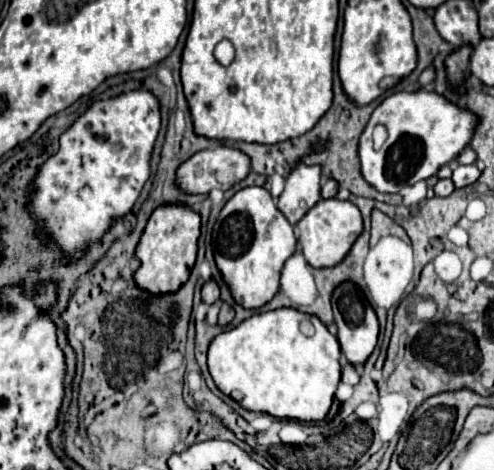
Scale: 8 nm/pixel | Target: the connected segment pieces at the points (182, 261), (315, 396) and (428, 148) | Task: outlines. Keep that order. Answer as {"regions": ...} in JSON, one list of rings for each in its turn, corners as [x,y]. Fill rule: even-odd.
{"regions":[[[[174,204],[156,208],[136,248],[136,258],[140,260],[140,266],[134,272],[136,286],[150,294],[176,292],[188,280],[190,270],[196,262],[198,236],[200,236],[200,214],[192,212],[186,206],[174,206]]],[[[294,308],[256,314],[234,330],[216,336],[208,350],[208,368],[220,392],[236,400],[242,408],[300,422],[320,422],[326,418],[342,376],[338,338],[332,336],[316,316],[302,314]]],[[[424,88],[416,92],[390,94],[372,112],[372,118],[360,136],[358,156],[362,176],[372,188],[382,194],[400,192],[404,186],[412,186],[420,180],[426,180],[462,152],[462,148],[472,138],[474,124],[476,120],[470,112],[446,102],[432,90]],[[378,124],[386,126],[388,138],[380,150],[374,150],[372,130]]]]}

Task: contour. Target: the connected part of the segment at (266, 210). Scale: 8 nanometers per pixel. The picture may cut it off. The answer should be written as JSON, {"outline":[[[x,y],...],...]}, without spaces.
{"outline":[[[250,186],[236,192],[224,204],[214,224],[212,250],[234,302],[246,310],[254,310],[262,308],[278,294],[280,270],[296,250],[296,236],[292,224],[276,208],[270,192],[260,186]]]}

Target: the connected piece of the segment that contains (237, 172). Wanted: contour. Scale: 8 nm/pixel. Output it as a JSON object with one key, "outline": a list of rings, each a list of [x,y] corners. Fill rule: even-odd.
{"outline":[[[216,146],[208,150],[200,150],[194,156],[190,156],[186,162],[182,162],[176,170],[176,188],[184,190],[186,194],[208,194],[212,188],[228,190],[236,182],[240,182],[250,172],[250,160],[246,154],[242,154],[236,148]]]}

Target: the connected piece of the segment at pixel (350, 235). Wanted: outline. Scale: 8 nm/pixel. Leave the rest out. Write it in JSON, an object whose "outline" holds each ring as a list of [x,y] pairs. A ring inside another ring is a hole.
{"outline":[[[330,198],[330,200],[320,200],[300,222],[298,222],[298,242],[302,246],[304,258],[312,268],[330,268],[334,264],[340,264],[346,254],[350,252],[352,244],[356,242],[356,238],[362,234],[364,230],[364,222],[362,222],[362,214],[360,210],[350,202],[342,202],[338,198]]]}

